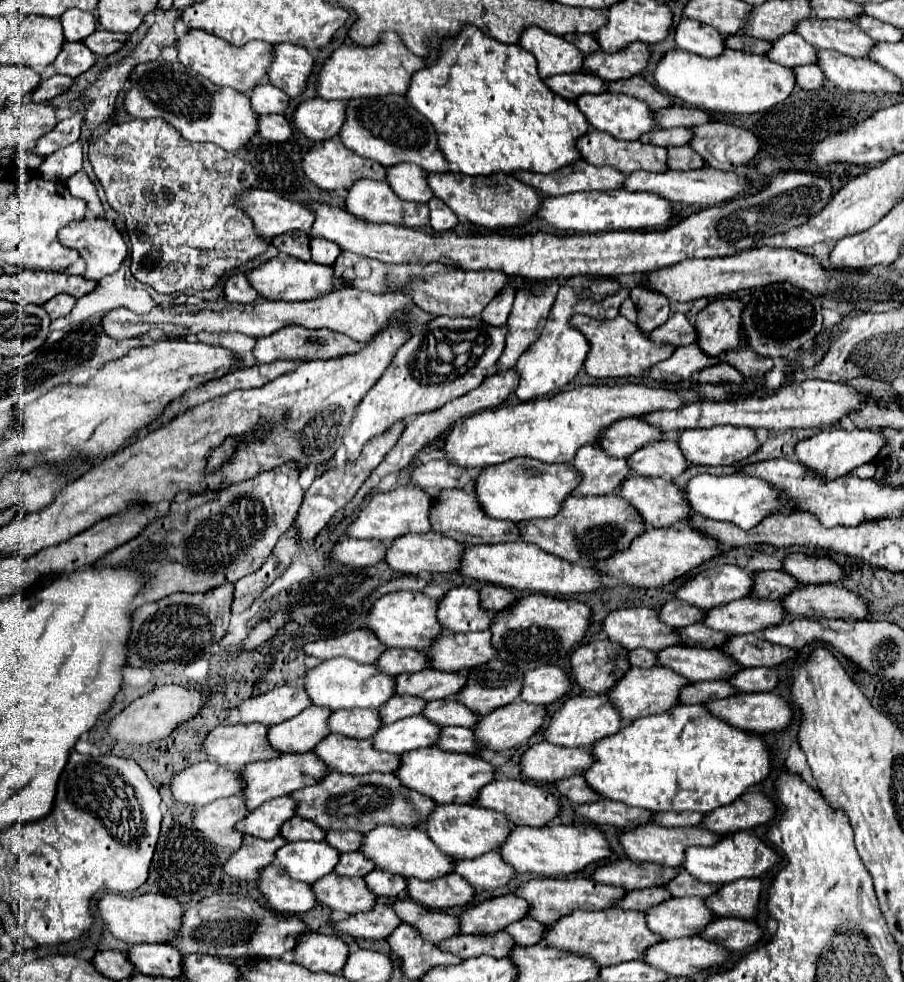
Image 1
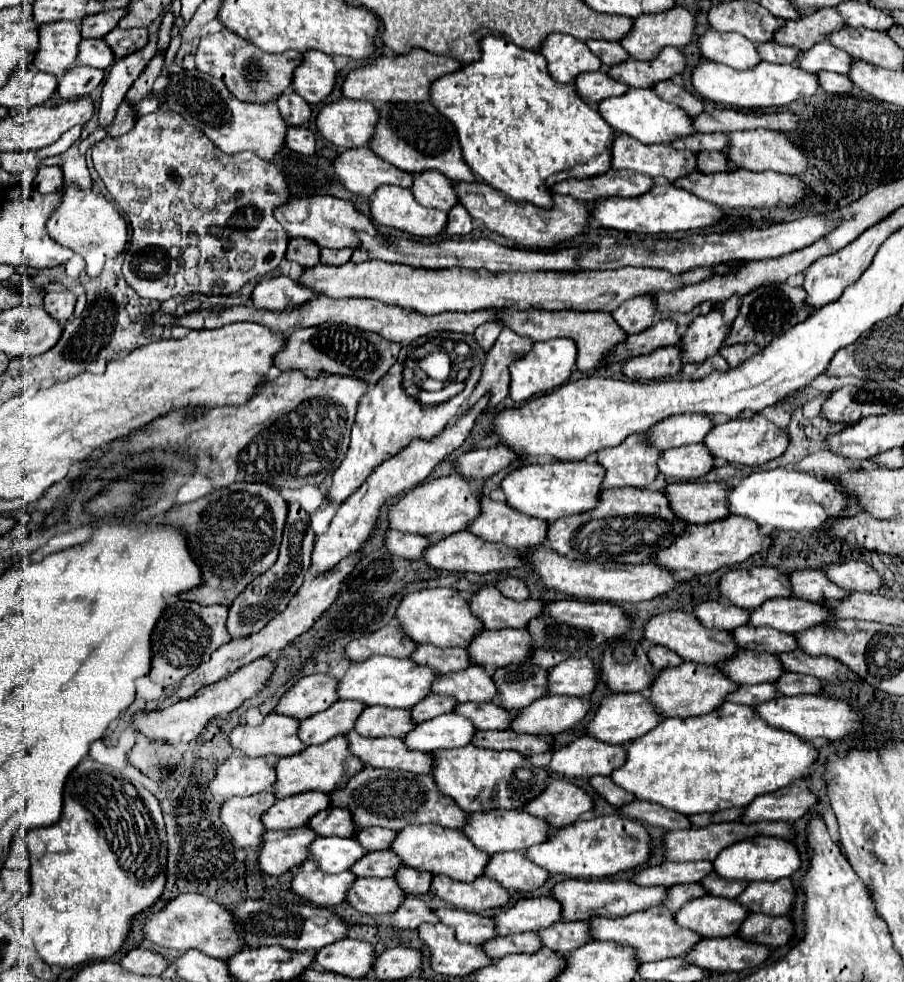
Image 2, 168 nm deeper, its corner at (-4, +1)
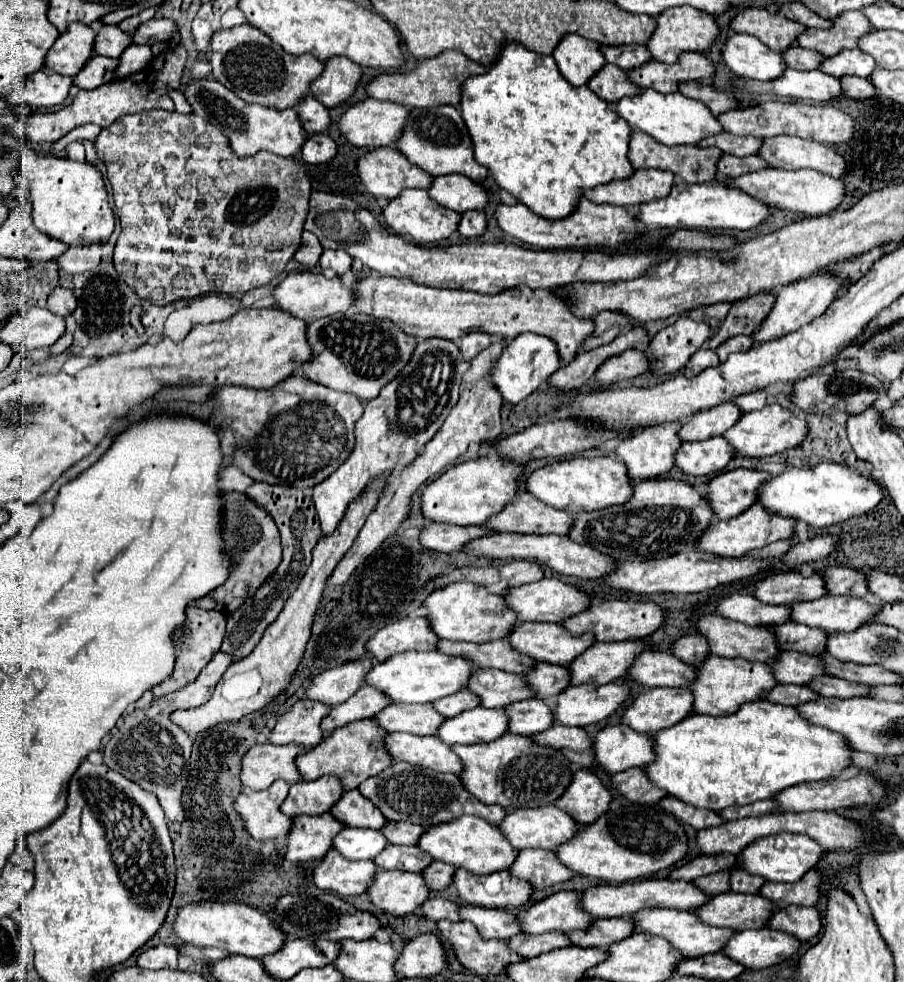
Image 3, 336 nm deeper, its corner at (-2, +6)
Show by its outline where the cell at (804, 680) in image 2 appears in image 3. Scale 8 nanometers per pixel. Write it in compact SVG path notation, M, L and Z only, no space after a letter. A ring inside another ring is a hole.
M820 676L808 684L814 692L820 696L834 696L834 698L858 698L858 696L870 696L870 688L864 684L846 682L836 676Z

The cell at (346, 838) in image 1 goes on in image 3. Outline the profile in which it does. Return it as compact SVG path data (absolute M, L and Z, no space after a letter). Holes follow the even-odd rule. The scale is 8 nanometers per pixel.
M388 822L388 826L384 826L384 836L388 838L390 844L416 846L424 832L426 832L424 826L412 822Z

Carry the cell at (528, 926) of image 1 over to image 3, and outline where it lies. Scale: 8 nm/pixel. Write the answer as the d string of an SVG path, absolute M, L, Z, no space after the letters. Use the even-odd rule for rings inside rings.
M600 918L594 920L590 930L584 932L572 932L566 934L572 938L576 946L598 946L598 948L608 948L612 942L620 942L636 932L636 924L632 918Z

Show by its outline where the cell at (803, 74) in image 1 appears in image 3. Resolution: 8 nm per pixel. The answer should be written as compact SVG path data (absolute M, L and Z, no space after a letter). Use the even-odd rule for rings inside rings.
M842 78L842 88L846 90L846 96L854 100L868 100L878 96L878 90L874 88L874 84L864 78Z

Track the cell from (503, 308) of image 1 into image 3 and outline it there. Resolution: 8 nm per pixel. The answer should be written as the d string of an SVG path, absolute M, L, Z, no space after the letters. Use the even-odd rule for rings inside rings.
M466 334L462 340L460 340L460 354L462 354L462 360L464 362L470 362L474 360L484 348L490 346L490 334Z

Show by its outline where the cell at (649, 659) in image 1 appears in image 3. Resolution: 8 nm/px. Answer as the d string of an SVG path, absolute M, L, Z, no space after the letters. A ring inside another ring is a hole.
M690 634L690 636L676 640L672 650L674 650L674 656L678 656L680 660L684 660L688 664L700 664L710 656L708 654L710 652L708 640L700 634Z

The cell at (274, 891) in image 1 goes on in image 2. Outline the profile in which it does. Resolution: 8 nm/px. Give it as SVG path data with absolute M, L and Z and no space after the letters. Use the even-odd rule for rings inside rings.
M306 859L294 873L290 891L314 907L334 907L344 901L344 895L354 879L356 875L350 871L338 875L322 875L322 871L318 871L318 867Z

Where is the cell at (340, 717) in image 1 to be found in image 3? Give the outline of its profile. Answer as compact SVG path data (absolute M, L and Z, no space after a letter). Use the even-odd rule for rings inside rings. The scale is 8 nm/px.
M393 702L376 714L380 726L388 732L408 732L416 736L436 736L444 716L436 712L432 702L412 704L412 702Z

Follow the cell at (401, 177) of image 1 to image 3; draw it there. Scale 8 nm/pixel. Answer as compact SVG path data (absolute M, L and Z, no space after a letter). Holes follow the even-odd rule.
M462 174L434 178L432 186L428 188L428 194L432 200L456 212L484 210L490 200L490 192L484 184L478 184Z

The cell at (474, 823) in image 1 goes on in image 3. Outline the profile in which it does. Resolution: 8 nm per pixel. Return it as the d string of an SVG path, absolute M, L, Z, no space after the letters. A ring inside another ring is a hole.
M542 806L530 810L514 810L504 818L500 828L512 846L520 850L556 850L578 834L580 824L558 806Z

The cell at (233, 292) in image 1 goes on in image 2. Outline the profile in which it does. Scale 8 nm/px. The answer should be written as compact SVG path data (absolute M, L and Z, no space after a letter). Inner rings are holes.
M262 277L250 297L250 305L256 309L274 309L274 311L282 311L288 307L298 307L306 301L314 299L314 293L302 285L298 285L296 281L292 281L290 277Z

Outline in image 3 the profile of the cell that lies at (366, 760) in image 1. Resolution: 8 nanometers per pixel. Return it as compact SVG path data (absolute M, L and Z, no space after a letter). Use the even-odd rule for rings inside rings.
M394 732L386 738L386 746L394 760L412 762L414 766L424 766L436 772L462 772L462 760L456 758L452 748L436 736L414 736Z

